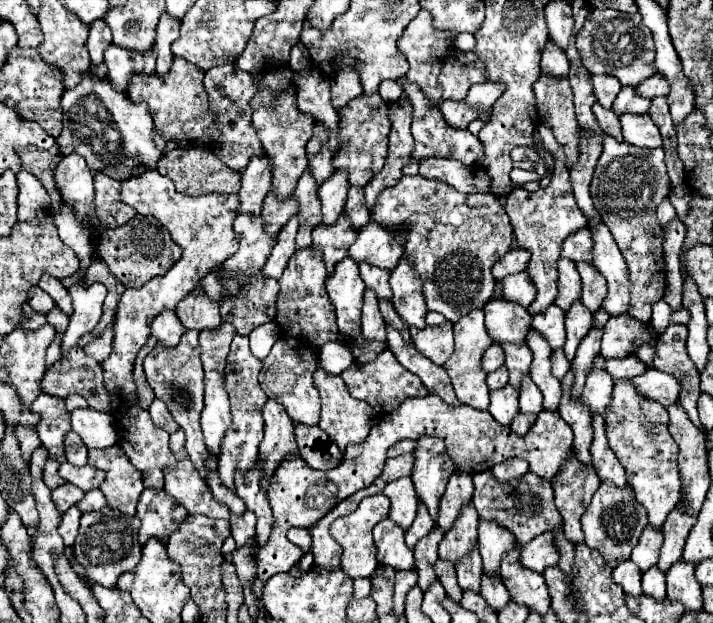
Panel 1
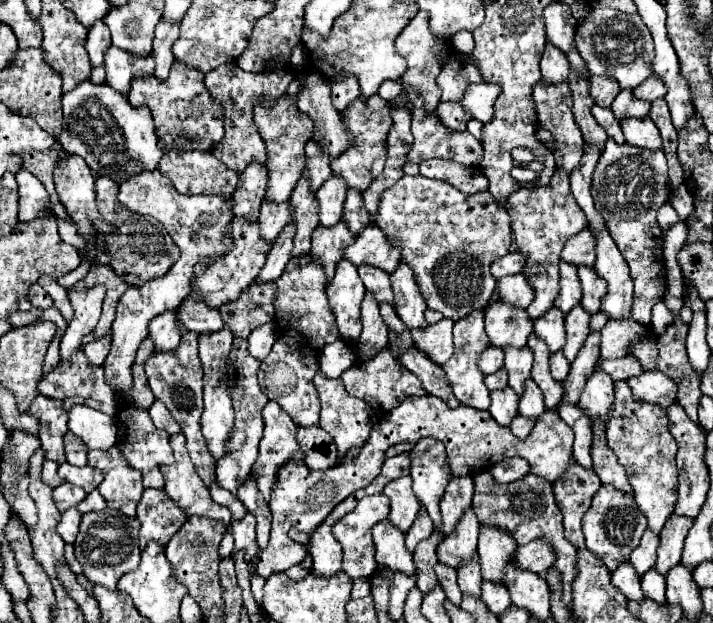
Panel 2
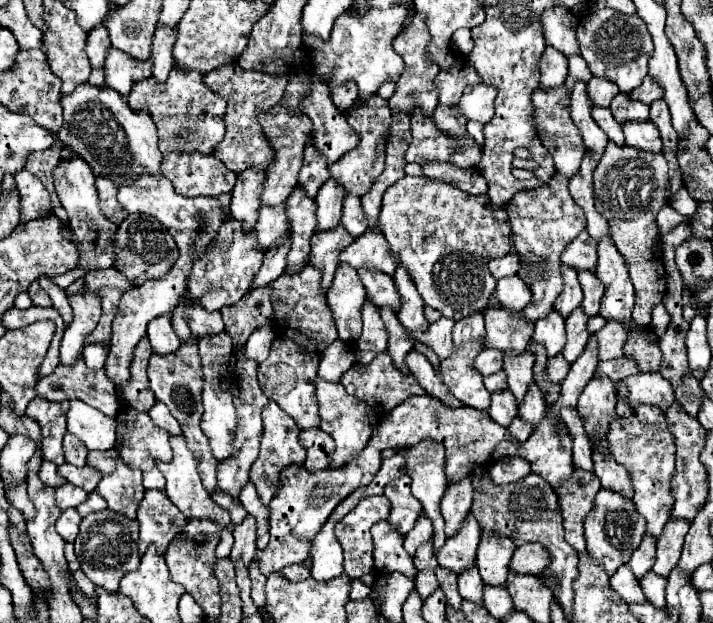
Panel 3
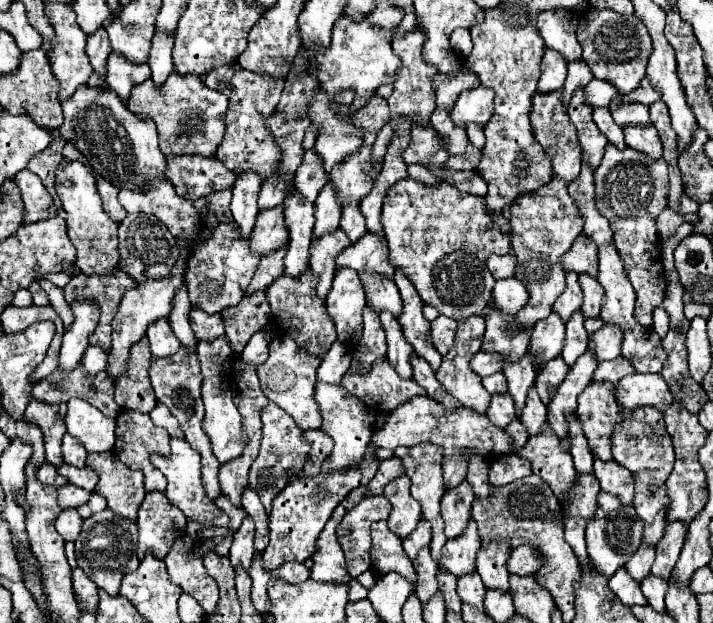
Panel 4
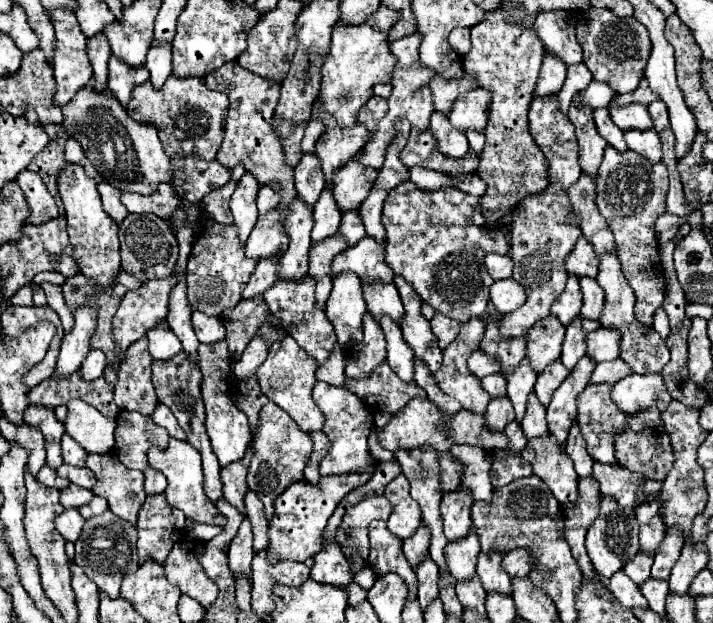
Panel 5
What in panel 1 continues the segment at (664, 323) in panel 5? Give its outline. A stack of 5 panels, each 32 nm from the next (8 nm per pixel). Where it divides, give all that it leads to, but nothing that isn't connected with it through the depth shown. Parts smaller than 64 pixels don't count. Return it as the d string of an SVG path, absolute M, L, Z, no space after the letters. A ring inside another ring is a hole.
M660 300L660 302L654 304L650 324L654 326L654 330L656 330L658 334L664 334L664 330L666 330L670 324L676 324L676 322L680 322L680 324L688 324L688 318L682 316L682 310L672 312L664 300Z

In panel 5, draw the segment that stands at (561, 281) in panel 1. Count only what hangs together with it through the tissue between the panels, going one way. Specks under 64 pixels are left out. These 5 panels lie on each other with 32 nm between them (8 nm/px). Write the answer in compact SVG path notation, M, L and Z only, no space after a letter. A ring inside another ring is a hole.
M568 276L564 292L554 300L550 314L556 316L562 326L568 326L576 316L580 316L580 286L574 276Z

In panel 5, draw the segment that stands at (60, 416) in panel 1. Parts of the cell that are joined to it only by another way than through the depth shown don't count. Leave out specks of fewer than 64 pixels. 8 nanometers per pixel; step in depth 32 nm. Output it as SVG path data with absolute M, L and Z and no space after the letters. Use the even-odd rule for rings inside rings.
M28 406L24 412L24 424L38 428L44 434L46 442L46 464L50 468L58 468L62 464L62 450L60 450L60 438L64 434L64 424L54 416L54 410L50 408L32 408Z

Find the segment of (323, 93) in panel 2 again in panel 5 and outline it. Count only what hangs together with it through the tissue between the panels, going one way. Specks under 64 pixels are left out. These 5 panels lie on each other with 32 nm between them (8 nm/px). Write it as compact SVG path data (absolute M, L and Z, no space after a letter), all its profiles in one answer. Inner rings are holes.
M324 116L324 124L328 124L328 132L324 132L324 136L316 142L316 156L322 162L326 188L332 190L334 172L348 164L348 160L364 148L368 142L368 128L364 122L356 122L350 128L336 128L332 116Z

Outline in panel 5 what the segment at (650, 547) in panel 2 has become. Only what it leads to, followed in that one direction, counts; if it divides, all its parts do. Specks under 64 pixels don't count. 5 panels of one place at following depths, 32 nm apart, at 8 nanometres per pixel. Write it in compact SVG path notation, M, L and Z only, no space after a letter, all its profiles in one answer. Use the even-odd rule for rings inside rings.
M640 552L636 554L634 560L630 560L624 566L624 574L630 576L638 586L644 584L650 578L650 568L652 568L652 560L654 556L640 556Z

